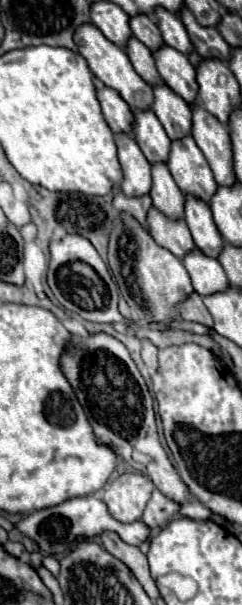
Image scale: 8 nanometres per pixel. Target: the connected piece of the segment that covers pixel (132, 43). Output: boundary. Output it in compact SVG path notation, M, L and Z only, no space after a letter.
M129 37L127 39L127 45L125 45L125 51L127 51L127 57L133 65L133 69L151 85L161 85L161 77L155 69L155 61L153 61L153 55L151 51L137 39L137 37Z

